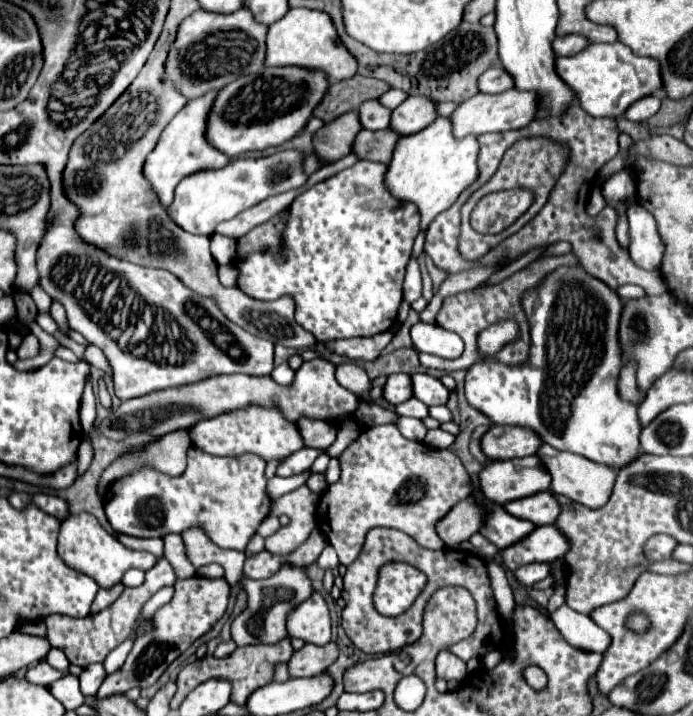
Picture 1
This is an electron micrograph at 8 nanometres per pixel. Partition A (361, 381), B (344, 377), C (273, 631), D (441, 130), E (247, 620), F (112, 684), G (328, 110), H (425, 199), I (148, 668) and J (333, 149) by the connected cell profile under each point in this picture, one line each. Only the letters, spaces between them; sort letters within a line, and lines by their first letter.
A B
C E
D H
F I
G
J

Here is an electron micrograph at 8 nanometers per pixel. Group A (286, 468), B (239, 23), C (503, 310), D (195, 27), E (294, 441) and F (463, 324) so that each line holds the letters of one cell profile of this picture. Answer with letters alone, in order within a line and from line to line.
A
B D
C F
E

